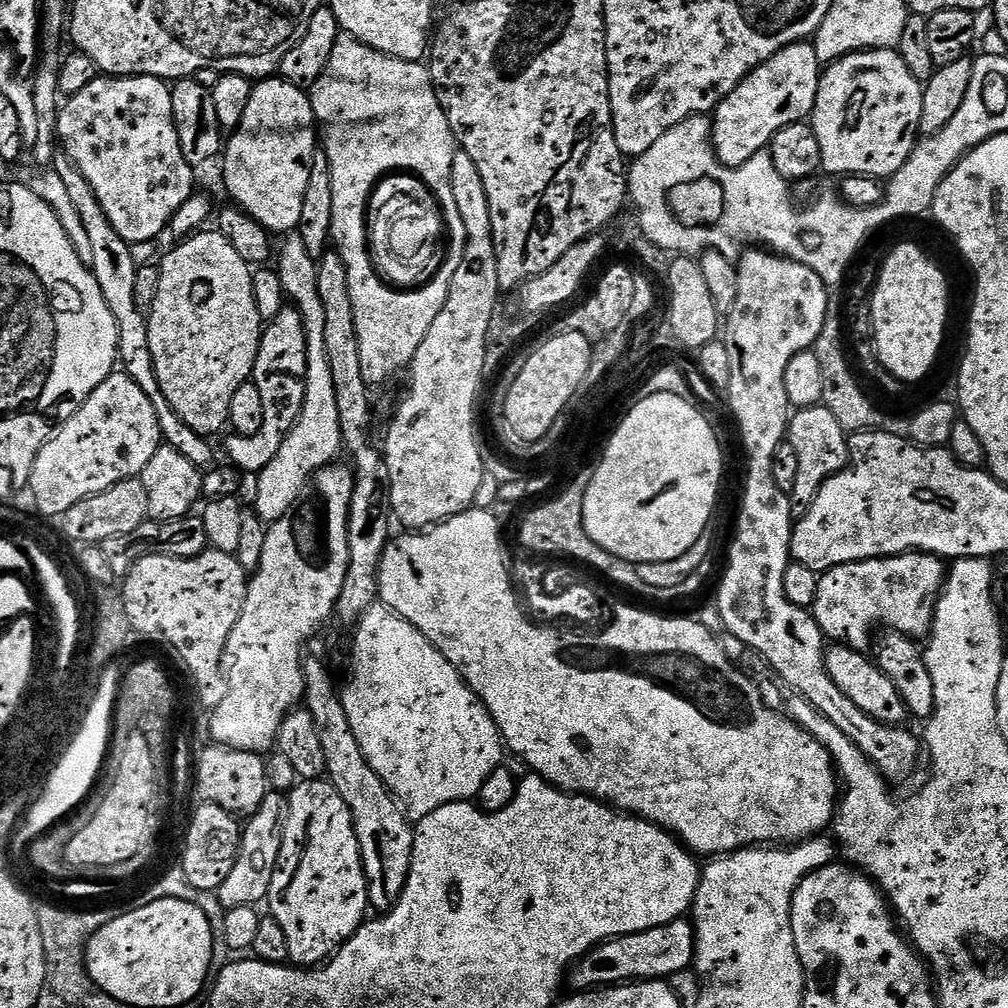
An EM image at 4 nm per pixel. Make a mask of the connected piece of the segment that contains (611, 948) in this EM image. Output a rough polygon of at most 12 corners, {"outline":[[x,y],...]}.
{"outline":[[681,918],[613,936],[572,965],[573,989],[667,981],[693,967]]}

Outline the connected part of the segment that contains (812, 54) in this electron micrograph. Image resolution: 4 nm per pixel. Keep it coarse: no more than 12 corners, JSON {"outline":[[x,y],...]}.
{"outline":[[811,42],[786,46],[716,107],[728,168],[805,123],[821,71]]}

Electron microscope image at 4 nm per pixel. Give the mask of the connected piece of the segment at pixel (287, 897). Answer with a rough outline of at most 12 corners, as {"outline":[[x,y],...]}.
{"outline":[[327,779],[288,796],[266,908],[296,966],[369,915],[358,834]]}

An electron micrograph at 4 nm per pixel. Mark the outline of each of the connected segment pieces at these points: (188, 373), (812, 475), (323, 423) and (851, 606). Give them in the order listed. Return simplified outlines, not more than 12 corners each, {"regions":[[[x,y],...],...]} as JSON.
{"regions":[[[219,230],[159,261],[147,313],[166,402],[228,424],[262,321],[253,269]],[[801,408],[786,442],[798,456],[793,517],[847,466],[848,436],[828,408]],[[309,411],[255,477],[261,520],[287,516],[342,452],[335,411]],[[929,552],[820,576],[829,641],[867,649],[879,624],[924,638],[944,590]]]}

